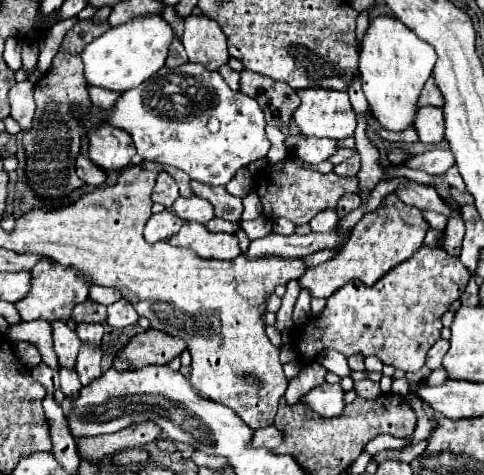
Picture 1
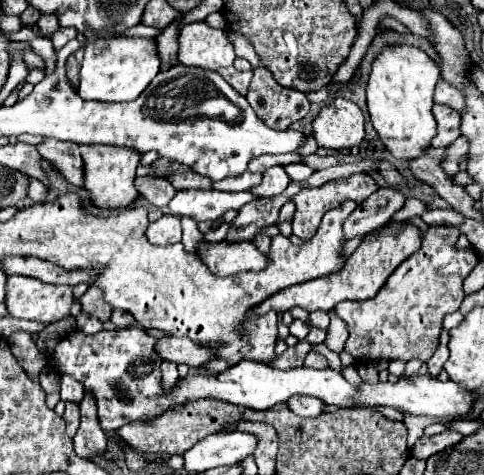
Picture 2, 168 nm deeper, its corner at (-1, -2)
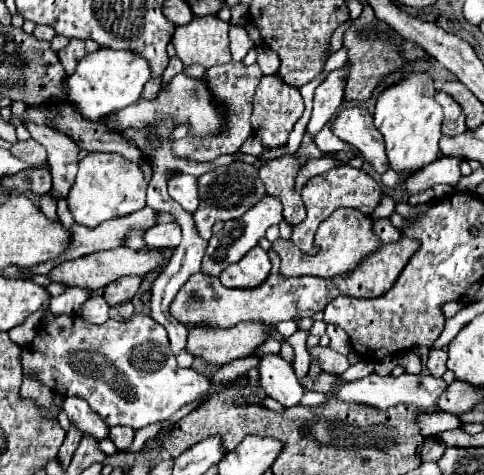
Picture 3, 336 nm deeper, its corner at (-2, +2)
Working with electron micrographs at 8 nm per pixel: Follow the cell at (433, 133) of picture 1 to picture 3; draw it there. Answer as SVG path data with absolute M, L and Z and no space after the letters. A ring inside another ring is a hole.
M437 92L435 100L443 106L445 112L445 120L443 120L443 134L445 136L455 136L455 134L463 134L467 130L465 126L465 114L461 110L461 106L445 92Z

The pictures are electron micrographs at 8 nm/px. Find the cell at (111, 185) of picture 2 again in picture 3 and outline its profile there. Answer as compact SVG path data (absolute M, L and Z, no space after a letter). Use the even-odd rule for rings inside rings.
M93 152L79 162L79 172L77 172L75 184L67 196L67 204L75 218L75 224L95 228L105 220L143 210L145 192L147 192L147 182L135 162L125 160L121 154Z

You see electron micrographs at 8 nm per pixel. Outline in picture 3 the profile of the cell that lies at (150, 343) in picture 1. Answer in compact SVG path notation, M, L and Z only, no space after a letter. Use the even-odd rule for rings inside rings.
M241 322L233 328L205 330L191 328L187 338L187 350L209 364L227 364L237 358L253 356L257 348L269 340L271 326L261 322Z

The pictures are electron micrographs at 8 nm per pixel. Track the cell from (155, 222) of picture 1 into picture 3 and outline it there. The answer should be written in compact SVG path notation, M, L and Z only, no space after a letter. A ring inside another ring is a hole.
M177 222L171 224L157 224L151 230L143 234L145 246L149 250L159 250L159 248L175 248L181 242L181 228Z

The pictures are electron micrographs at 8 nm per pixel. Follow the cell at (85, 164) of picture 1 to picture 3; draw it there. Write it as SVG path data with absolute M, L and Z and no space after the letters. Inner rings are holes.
M25 126L31 134L33 140L45 146L47 150L47 160L49 160L49 170L53 174L53 188L51 196L53 200L65 198L75 182L77 174L77 154L79 146L65 134L53 130L51 126Z

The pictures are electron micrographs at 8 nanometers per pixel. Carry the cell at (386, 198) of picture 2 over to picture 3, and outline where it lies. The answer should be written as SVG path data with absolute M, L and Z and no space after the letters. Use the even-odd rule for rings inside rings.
M451 156L451 158L439 158L435 162L431 162L429 166L425 166L421 172L417 172L413 178L407 180L407 192L415 194L415 192L423 192L427 188L433 188L437 184L447 184L451 188L457 186L459 178L461 178L461 162L465 158L461 156Z

